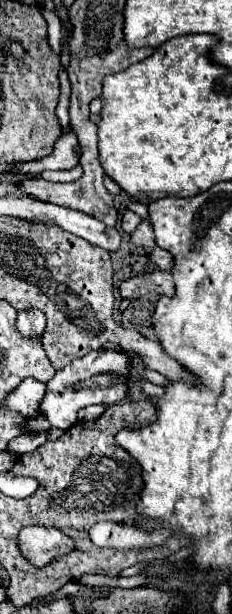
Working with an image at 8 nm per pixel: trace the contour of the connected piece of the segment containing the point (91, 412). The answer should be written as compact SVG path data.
M91 405L91 406L87 406L85 408L81 408L81 410L79 410L77 417L78 420L81 421L92 421L93 418L99 418L99 416L101 416L101 414L103 414L103 410L105 410L105 408L103 408L103 405Z

